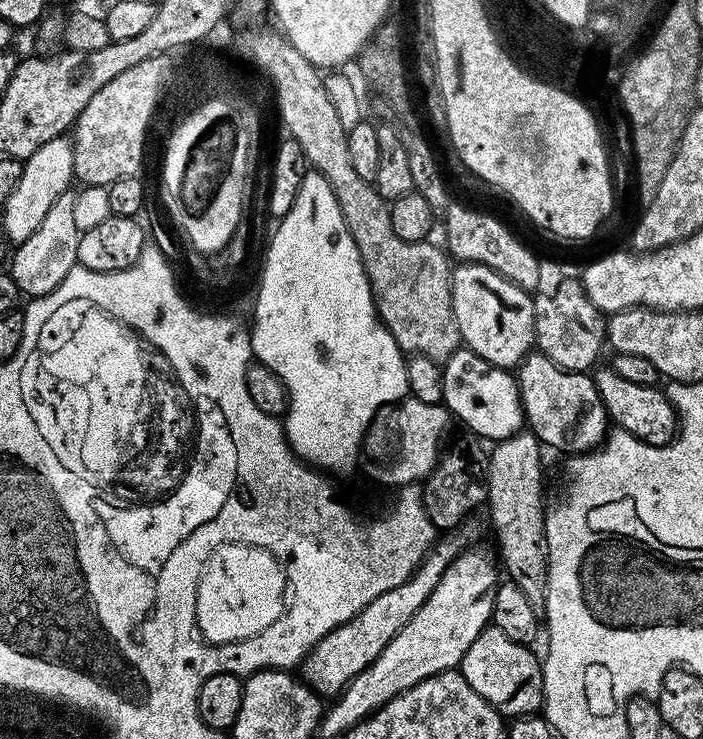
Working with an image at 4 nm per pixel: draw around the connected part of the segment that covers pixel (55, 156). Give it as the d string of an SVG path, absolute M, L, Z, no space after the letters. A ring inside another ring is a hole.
M67 135L50 138L29 160L24 161L22 178L14 188L14 194L2 205L4 212L3 235L7 236L13 245L18 246L42 226L42 218L46 218L46 210L54 206L54 202L63 192L69 191L74 184L76 171L76 150L73 141Z

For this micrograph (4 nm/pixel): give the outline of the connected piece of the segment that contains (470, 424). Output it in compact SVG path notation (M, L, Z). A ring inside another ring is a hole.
M463 346L450 359L443 361L445 408L472 432L485 436L488 442L505 440L525 427L524 407L520 401L517 377L507 368L499 368L486 358Z

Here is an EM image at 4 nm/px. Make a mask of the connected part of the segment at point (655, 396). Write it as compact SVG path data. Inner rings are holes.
M610 366L599 368L595 369L594 379L609 421L619 431L629 432L634 438L650 446L671 444L678 431L678 417L667 395L661 389L659 392L659 387L656 386L638 386L634 382L626 382L626 378L621 378Z

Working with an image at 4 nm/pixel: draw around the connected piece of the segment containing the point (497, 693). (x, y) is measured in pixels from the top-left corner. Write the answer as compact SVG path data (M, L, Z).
M489 626L482 630L482 634L478 634L478 638L474 638L470 650L466 650L466 654L462 658L458 671L466 678L466 682L470 682L470 686L474 686L474 694L482 694L482 698L486 698L486 702L490 706L494 706L501 717L530 716L539 713L544 707L542 660L532 651L533 649L529 645L510 642L510 638L506 638L506 634L502 634L502 630Z

